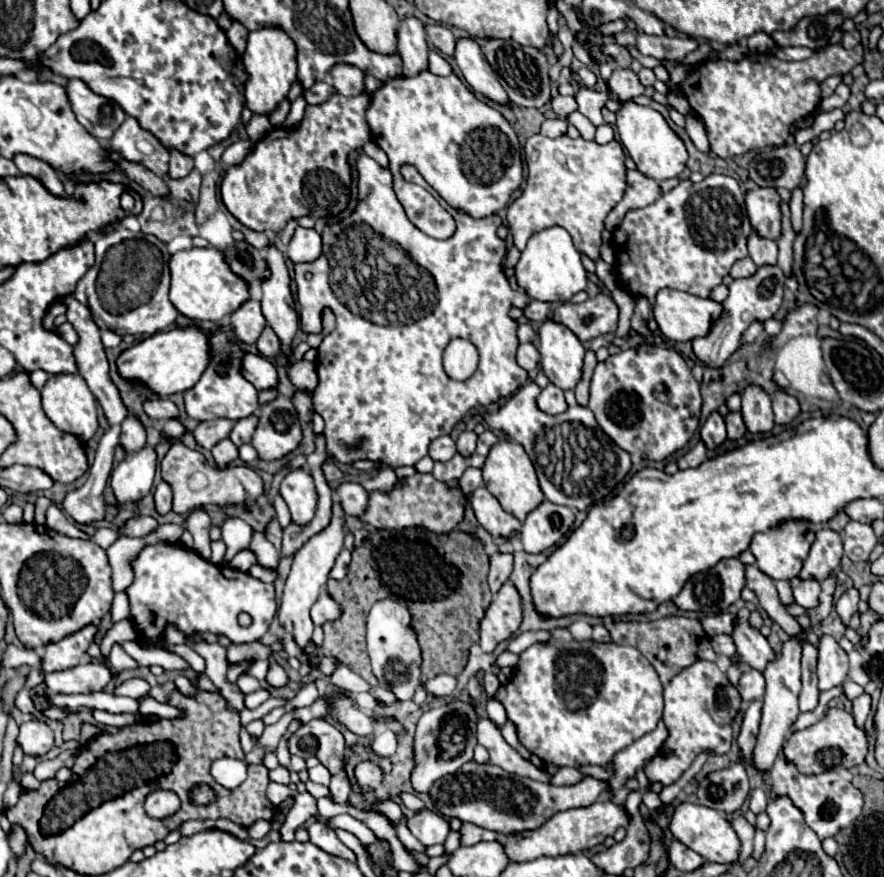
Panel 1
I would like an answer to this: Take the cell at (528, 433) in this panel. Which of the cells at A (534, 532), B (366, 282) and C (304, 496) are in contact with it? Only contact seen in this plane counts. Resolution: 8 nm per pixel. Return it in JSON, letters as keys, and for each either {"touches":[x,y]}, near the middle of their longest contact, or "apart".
{"A":{"touches":[560,503]},"B":{"touches":[515,391]},"C":"apart"}

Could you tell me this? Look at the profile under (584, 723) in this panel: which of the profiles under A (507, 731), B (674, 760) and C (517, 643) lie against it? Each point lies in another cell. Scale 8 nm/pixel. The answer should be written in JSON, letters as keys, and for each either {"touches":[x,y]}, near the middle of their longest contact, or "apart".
{"A":{"touches":[518,735]},"B":{"touches":[663,702]},"C":{"touches":[536,642]}}

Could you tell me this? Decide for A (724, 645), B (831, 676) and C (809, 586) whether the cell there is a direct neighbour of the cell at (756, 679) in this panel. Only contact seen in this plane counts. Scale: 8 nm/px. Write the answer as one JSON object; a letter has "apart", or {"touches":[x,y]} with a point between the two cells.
{"A":"apart","B":"apart","C":"apart"}

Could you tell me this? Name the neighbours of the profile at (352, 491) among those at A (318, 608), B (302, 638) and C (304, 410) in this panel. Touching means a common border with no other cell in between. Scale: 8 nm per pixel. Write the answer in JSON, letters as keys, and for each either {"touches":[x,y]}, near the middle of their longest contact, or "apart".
{"A":"apart","B":{"touches":[340,507]},"C":"apart"}

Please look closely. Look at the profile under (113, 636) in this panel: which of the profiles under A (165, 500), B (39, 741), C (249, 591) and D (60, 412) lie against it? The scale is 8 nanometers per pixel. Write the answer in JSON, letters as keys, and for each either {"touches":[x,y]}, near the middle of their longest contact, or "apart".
{"A":"apart","B":"apart","C":{"touches":[134,628]},"D":"apart"}

